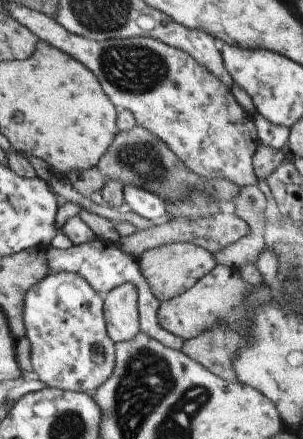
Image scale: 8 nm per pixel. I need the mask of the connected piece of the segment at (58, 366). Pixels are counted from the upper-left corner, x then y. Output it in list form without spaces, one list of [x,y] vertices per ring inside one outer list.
[[[47,272],[23,298],[24,337],[29,342],[29,366],[45,386],[91,394],[103,384],[114,366],[114,342],[107,336],[102,300],[84,278],[71,272]]]

